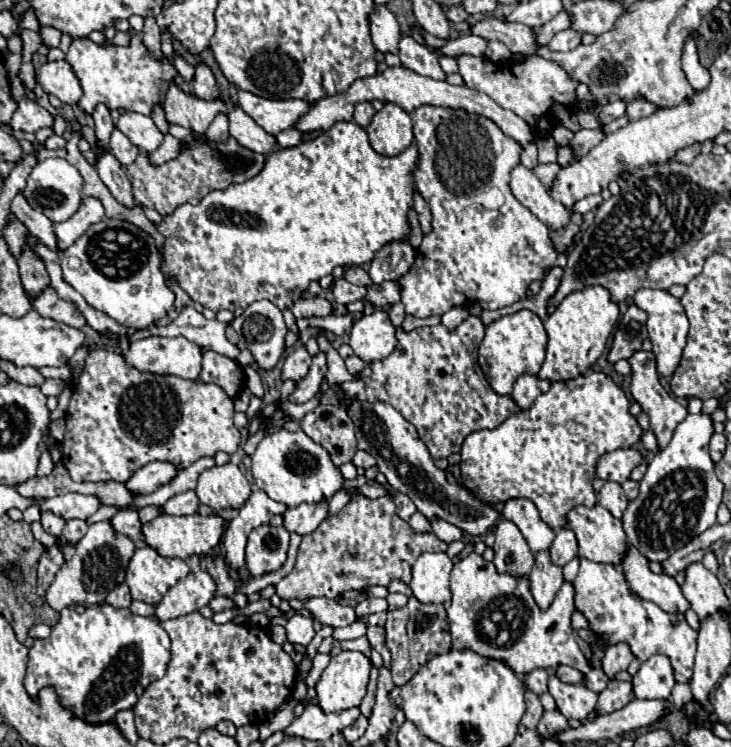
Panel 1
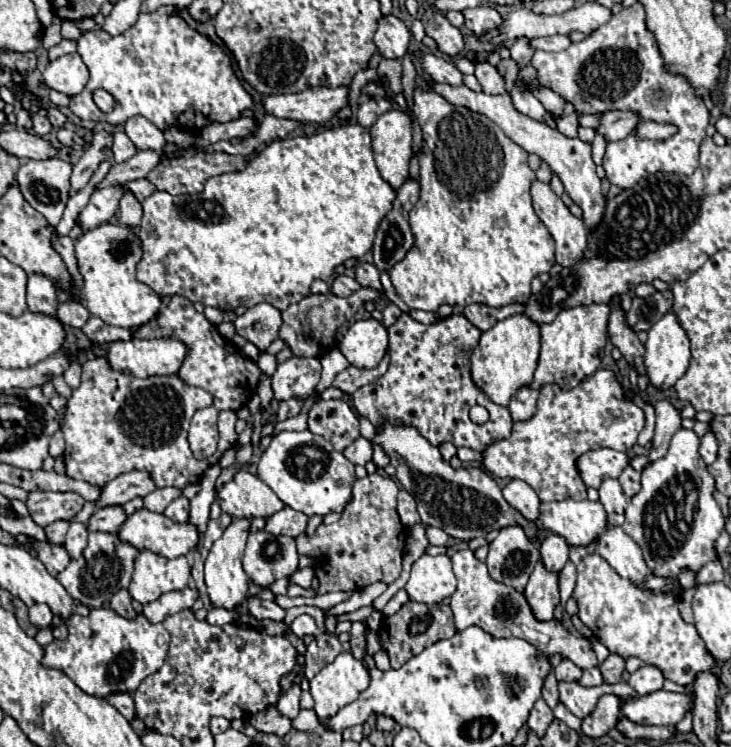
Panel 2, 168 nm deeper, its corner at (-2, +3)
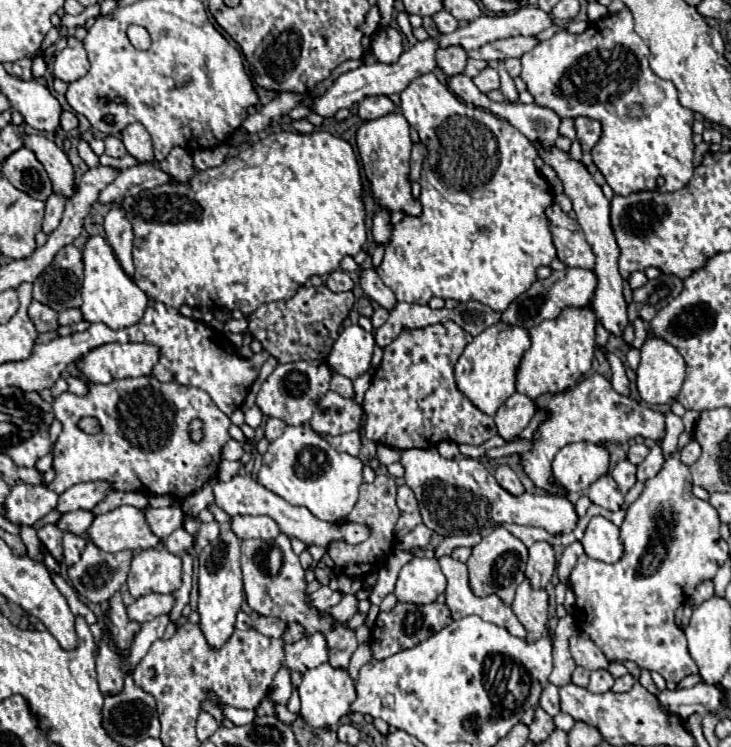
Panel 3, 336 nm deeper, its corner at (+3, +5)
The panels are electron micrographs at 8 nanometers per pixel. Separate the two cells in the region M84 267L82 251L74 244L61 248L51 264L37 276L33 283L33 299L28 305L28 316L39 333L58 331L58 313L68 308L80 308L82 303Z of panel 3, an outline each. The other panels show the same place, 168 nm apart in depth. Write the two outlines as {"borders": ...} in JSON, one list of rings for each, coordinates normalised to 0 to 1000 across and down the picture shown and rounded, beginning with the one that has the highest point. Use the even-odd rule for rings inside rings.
{"borders":[[[[101,327],[89,329],[44,378],[45,400],[73,412],[78,419],[93,412],[109,412],[114,372],[112,336]]],[[[44,400],[38,408],[38,423],[53,446],[79,443],[79,419],[73,412]]]]}

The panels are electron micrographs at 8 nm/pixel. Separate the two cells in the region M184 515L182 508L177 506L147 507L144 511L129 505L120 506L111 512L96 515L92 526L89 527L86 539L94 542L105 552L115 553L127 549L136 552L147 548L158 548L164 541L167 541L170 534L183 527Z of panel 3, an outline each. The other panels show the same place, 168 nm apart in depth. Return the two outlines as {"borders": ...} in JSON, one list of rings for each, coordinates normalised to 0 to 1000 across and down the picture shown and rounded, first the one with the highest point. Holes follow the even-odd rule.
{"borders":[[[[171,676],[157,680],[157,683],[131,689],[126,704],[122,705],[118,722],[144,736],[144,739],[166,739],[176,736],[181,739],[197,736],[201,734],[216,734],[223,724],[204,705],[198,695],[198,685],[190,680]]],[[[201,679],[197,685],[198,695],[209,711],[209,715],[215,716],[223,726],[228,724],[228,720],[231,720],[233,715],[239,712],[239,710],[250,705],[253,688],[246,679]]]]}

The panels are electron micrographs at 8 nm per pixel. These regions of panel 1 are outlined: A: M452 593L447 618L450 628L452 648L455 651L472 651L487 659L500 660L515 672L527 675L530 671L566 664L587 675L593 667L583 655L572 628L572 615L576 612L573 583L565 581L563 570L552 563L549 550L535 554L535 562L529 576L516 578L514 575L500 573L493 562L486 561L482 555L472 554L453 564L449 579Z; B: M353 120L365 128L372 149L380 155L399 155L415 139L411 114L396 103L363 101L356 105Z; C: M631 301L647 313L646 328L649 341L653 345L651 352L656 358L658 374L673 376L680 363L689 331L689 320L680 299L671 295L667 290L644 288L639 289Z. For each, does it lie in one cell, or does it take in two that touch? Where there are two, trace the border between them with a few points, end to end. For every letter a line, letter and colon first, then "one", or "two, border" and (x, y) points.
A: two, border (529, 576), (529, 590), (535, 602), (542, 609), (546, 608), (565, 581)
B: two, border (382, 104), (374, 113), (371, 121), (364, 127)
C: one

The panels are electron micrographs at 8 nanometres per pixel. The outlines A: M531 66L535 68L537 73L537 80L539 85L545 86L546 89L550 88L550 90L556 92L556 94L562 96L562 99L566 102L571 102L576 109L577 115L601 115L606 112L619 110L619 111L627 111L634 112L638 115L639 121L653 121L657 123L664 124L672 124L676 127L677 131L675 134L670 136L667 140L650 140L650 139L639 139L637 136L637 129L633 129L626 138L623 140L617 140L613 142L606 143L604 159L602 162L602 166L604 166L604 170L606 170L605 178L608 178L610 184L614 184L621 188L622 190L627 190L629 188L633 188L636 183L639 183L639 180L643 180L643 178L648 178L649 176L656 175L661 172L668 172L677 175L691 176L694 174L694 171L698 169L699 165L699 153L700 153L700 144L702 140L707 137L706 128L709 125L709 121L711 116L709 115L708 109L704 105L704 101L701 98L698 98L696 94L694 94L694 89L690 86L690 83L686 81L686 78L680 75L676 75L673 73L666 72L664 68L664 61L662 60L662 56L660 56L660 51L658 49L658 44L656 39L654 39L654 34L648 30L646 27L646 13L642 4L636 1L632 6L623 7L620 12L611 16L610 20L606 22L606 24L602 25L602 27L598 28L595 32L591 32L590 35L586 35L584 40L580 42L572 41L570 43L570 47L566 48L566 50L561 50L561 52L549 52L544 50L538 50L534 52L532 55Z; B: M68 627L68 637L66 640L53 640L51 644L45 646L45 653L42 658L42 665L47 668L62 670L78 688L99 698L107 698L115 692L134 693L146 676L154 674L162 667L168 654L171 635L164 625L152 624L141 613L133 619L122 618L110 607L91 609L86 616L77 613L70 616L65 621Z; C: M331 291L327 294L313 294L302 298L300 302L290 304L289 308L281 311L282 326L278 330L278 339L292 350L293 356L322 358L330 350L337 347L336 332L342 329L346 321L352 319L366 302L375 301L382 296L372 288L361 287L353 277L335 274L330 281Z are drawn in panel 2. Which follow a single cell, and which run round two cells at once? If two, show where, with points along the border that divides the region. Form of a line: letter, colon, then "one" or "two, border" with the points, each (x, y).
A: one
B: one
C: two, border (361, 287), (346, 296), (336, 295), (331, 290)

